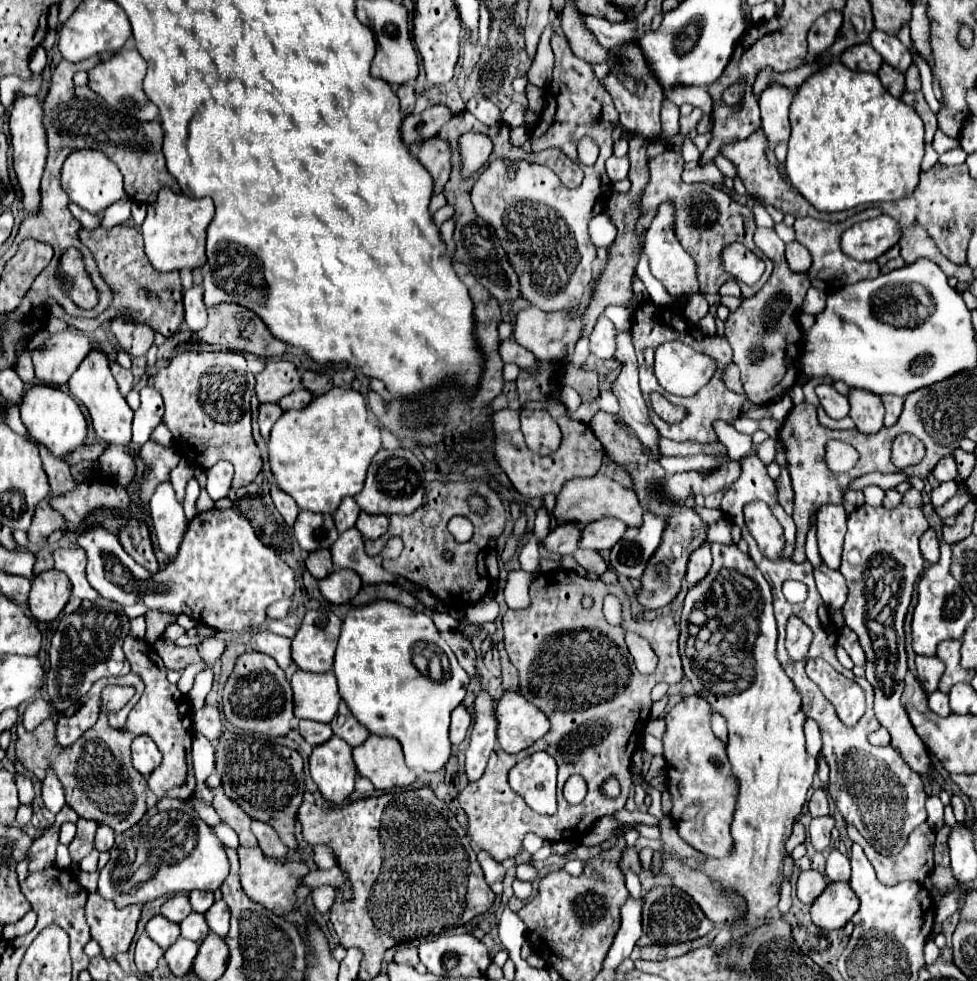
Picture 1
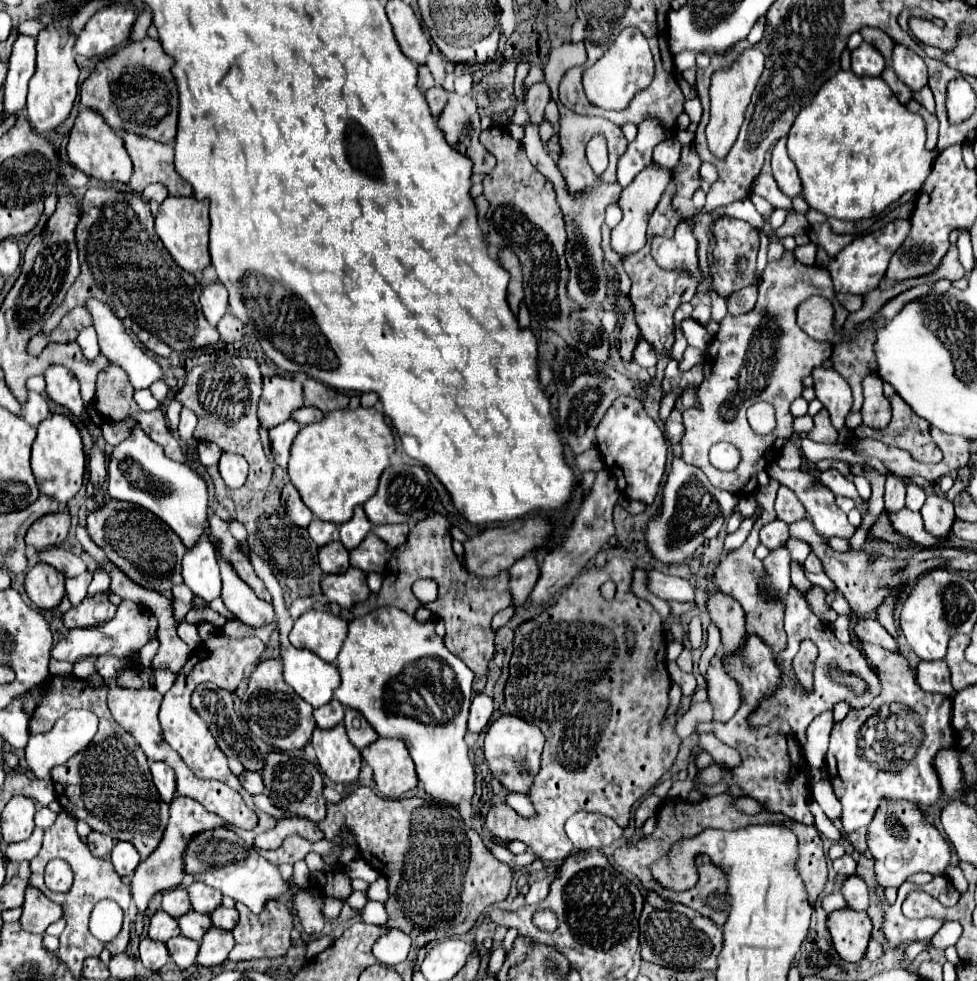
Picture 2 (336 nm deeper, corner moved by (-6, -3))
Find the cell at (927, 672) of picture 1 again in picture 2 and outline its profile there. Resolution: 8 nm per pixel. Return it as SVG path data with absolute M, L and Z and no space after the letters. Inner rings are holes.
M934 660L934 662L920 662L916 668L916 680L922 690L926 692L940 692L952 696L952 684L950 684L950 674L948 674L948 664L944 660Z

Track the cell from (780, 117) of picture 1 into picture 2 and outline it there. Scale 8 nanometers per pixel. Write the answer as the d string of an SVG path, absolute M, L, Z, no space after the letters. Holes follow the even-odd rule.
M780 138L772 150L772 170L774 170L774 178L778 182L778 188L786 194L786 196L796 196L800 194L802 186L800 186L800 178L798 178L798 170L794 166L794 162L788 158L786 154L786 138Z

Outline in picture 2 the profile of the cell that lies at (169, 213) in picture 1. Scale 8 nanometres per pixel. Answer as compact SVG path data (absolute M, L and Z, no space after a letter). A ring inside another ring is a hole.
M168 196L156 214L154 228L158 238L162 240L164 248L170 252L174 262L194 274L202 272L210 264L208 254L208 230L210 230L210 218L208 218L208 200L196 200L196 198L184 198L184 196Z

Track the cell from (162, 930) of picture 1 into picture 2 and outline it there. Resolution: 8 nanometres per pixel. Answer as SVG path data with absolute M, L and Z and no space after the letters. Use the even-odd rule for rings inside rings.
M158 910L152 920L150 920L150 930L148 936L152 940L160 940L160 942L168 942L174 936L180 936L180 928L178 928L178 920L174 920L170 914L166 914L164 910Z

